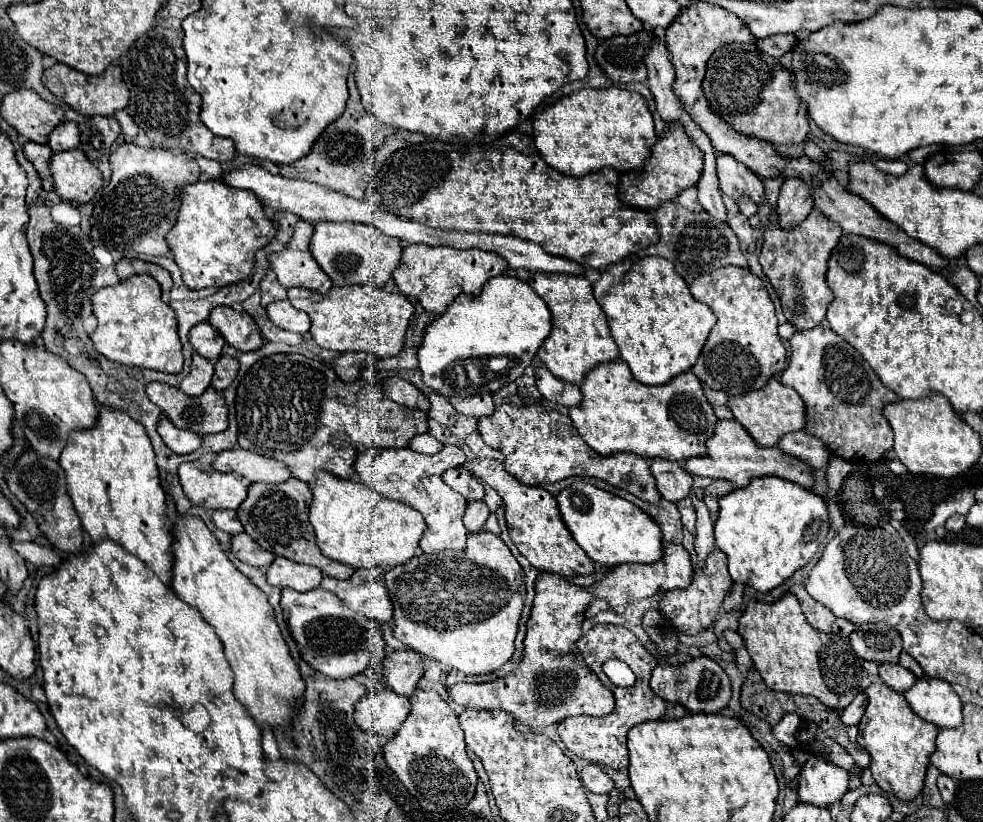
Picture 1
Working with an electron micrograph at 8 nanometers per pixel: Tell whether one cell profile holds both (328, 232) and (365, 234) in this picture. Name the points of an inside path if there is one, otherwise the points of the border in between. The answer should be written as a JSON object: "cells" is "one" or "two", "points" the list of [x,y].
{"cells":"one","points":[[349,236]]}

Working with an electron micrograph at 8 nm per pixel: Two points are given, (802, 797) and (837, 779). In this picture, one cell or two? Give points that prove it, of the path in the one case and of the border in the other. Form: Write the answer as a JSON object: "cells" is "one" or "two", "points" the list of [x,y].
{"cells":"one","points":[[822,790]]}

